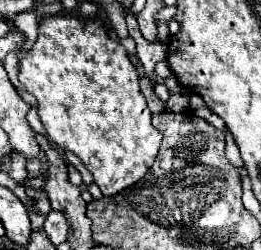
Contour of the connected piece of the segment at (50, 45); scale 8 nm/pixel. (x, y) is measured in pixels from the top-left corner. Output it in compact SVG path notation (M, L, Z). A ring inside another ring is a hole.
M49 16L49 18L45 18L45 20L39 24L37 42L33 44L29 56L25 56L25 58L21 60L21 66L19 66L19 80L21 80L21 84L37 98L37 112L39 112L39 118L41 118L41 122L43 122L43 126L45 126L49 138L55 140L63 150L71 150L73 154L77 154L77 156L83 160L83 164L87 166L87 170L93 174L95 184L101 188L103 196L115 196L115 194L119 194L121 190L125 190L125 188L129 188L131 184L139 182L139 180L147 174L147 170L153 166L153 160L155 160L155 156L157 156L157 150L159 150L159 146L161 146L161 138L163 138L163 136L161 136L161 132L159 132L157 128L151 126L151 112L149 112L149 108L147 108L145 96L143 96L141 90L139 90L139 74L137 74L135 66L131 64L131 60L129 60L129 56L127 56L127 50L123 48L123 44L119 44L119 42L115 42L115 40L111 40L111 38L107 36L107 30L103 28L103 24L101 24L99 20L87 20L87 22L85 22L85 20L73 18L73 16Z

